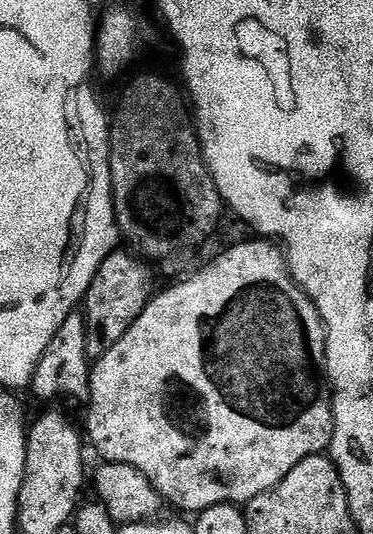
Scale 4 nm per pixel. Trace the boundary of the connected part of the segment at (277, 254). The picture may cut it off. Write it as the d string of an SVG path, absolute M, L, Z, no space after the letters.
M265 238L250 239L254 240L220 253L207 268L200 269L195 276L190 276L163 292L161 289L138 315L136 322L132 322L128 334L124 334L124 338L120 338L120 342L116 342L116 346L112 346L108 354L93 361L90 369L90 413L86 416L86 424L84 423L89 443L90 440L94 443L94 448L102 455L103 461L127 464L140 470L167 505L175 504L191 514L221 504L249 504L251 500L273 490L293 468L304 462L304 458L323 455L334 437L334 401L326 374L326 327L322 325L322 315L306 291L295 284L283 249Z

